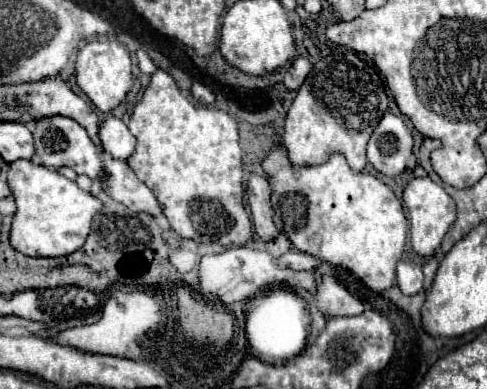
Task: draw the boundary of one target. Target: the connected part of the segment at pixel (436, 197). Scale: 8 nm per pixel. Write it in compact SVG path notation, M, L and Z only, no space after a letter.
M413 178L403 190L403 207L411 224L411 246L419 256L433 256L441 246L443 236L449 226L455 222L455 202L443 190L443 186L435 184L431 178Z

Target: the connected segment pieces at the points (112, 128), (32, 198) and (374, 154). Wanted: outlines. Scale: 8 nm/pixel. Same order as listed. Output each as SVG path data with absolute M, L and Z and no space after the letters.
M109 116L101 122L99 128L99 138L103 148L119 160L127 160L131 156L131 152L135 150L135 136L129 132L129 128L125 126L125 122L117 116Z
M17 160L9 168L9 188L13 192L13 198L17 202L17 212L13 216L11 224L11 246L33 258L57 258L57 256L67 256L79 250L85 244L85 238L91 230L93 216L101 210L101 200L91 196L89 192L81 190L73 180L67 180L61 176L55 168L45 168L37 164L37 160Z
M385 112L367 146L367 158L373 168L385 176L401 174L413 148L411 130L401 114Z

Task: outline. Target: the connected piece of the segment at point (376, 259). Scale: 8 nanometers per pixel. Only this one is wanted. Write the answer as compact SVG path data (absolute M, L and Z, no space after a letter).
M277 138L271 152L263 160L263 170L267 172L271 184L269 202L273 208L273 222L297 250L349 270L375 292L385 292L395 284L395 266L403 256L407 220L401 202L385 182L381 182L375 174L351 170L343 154L333 154L325 164L317 166L293 166L289 164L283 142Z

